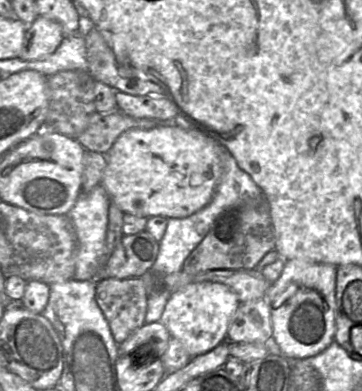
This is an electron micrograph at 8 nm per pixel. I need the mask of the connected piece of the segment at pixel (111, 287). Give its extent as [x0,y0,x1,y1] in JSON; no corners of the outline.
[95,277,148,344]

